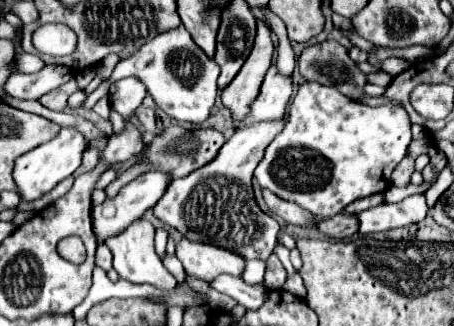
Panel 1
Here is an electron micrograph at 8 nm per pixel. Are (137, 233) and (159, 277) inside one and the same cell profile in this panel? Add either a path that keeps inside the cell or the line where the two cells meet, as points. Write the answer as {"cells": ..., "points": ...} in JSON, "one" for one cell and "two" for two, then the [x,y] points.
{"cells":"one","points":[[141,267]]}

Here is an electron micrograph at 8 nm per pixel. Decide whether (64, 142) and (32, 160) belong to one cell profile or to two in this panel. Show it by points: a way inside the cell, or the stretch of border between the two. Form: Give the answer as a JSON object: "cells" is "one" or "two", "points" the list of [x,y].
{"cells":"one","points":[[48,150]]}

